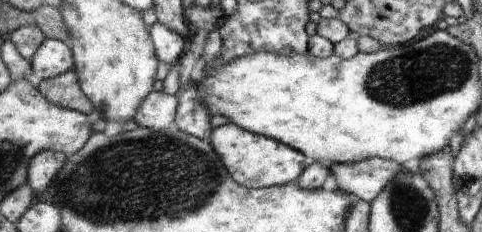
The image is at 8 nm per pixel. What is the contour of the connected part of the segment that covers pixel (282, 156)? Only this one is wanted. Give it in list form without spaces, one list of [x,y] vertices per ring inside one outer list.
[[[231,122],[213,128],[208,139],[215,153],[222,158],[223,165],[226,166],[231,177],[239,185],[247,188],[282,186],[296,182],[305,165],[308,164],[305,155],[299,150],[270,137],[255,135]]]

